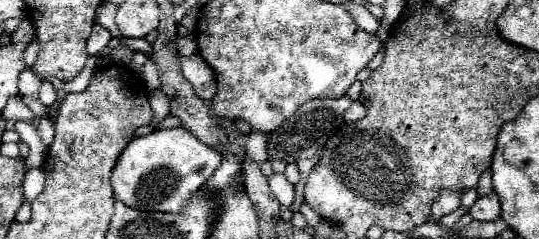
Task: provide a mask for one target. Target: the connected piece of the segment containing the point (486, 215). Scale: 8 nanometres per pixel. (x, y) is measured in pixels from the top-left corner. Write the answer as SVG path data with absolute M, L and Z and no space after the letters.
M494 192L486 194L486 196L480 196L476 200L476 204L470 208L470 216L474 220L480 220L480 222L490 222L490 220L496 220L500 216L500 206L498 206L498 196Z

